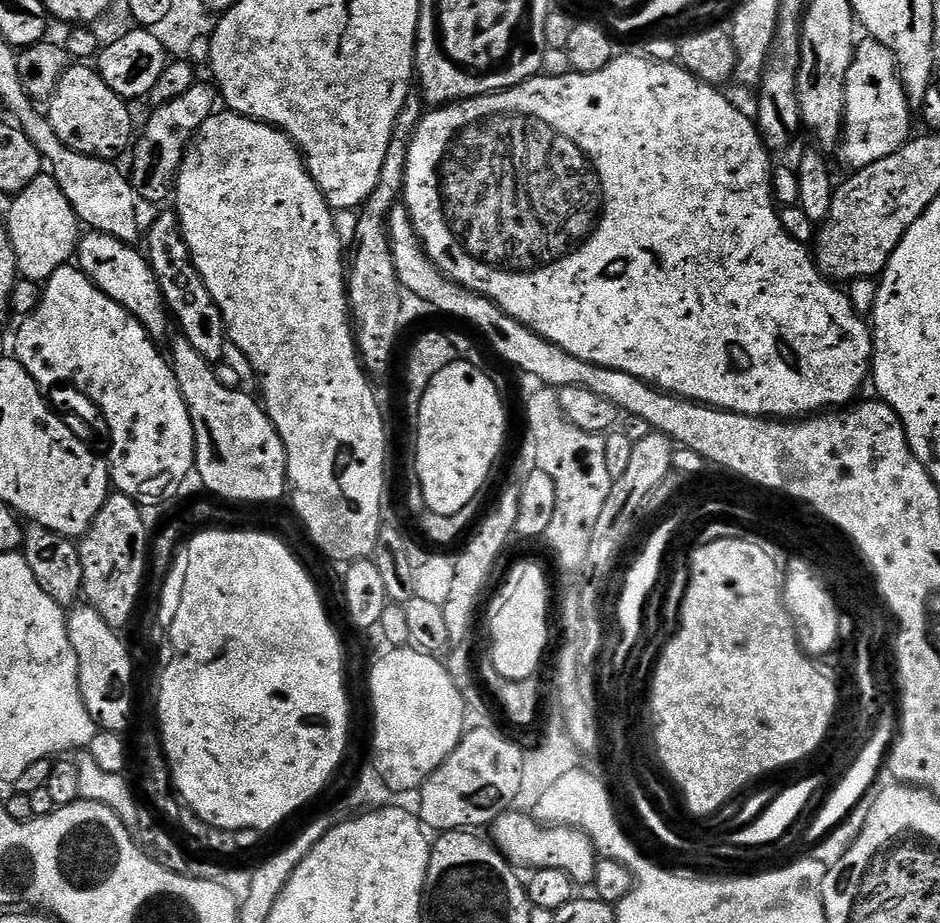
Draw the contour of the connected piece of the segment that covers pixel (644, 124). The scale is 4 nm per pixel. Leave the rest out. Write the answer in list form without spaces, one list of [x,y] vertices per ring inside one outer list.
[[[635,54],[629,56],[613,55],[612,60],[602,66],[602,70],[593,72],[567,72],[565,76],[546,76],[537,74],[532,79],[522,82],[513,88],[501,92],[491,92],[478,98],[460,100],[457,104],[446,104],[425,111],[418,122],[416,133],[408,141],[408,151],[404,153],[404,191],[402,203],[407,208],[418,234],[425,255],[429,262],[444,276],[492,300],[506,314],[510,314],[518,322],[522,322],[531,332],[537,332],[542,338],[562,346],[566,354],[574,354],[574,358],[582,358],[586,362],[594,362],[598,366],[606,366],[614,370],[622,370],[626,374],[634,374],[644,383],[659,388],[673,396],[686,400],[694,400],[698,404],[707,404],[709,408],[720,408],[723,412],[737,412],[747,416],[763,416],[789,421],[793,418],[807,418],[813,414],[823,413],[837,407],[836,396],[848,396],[863,386],[864,380],[870,376],[870,361],[872,359],[872,333],[865,317],[856,312],[843,287],[837,286],[829,277],[820,271],[813,253],[803,244],[799,244],[786,230],[780,221],[780,213],[775,196],[772,194],[772,170],[770,149],[760,137],[760,129],[756,127],[755,119],[748,116],[740,108],[735,108],[721,89],[714,84],[702,82],[694,74],[690,74],[679,63],[663,64],[657,60],[647,60]]]

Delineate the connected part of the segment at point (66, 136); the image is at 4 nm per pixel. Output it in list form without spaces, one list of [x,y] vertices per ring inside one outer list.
[[[76,62],[64,71],[52,92],[52,99],[47,101],[46,115],[48,121],[54,126],[54,134],[58,134],[58,138],[62,138],[62,142],[66,146],[70,146],[70,150],[78,150],[82,154],[94,158],[115,161],[120,158],[116,156],[122,155],[123,152],[125,155],[129,151],[134,140],[132,112],[128,109],[131,107],[118,94],[114,94],[114,90],[110,90],[110,86],[106,86],[106,82],[95,67],[87,68],[87,66],[89,66],[87,63]]]

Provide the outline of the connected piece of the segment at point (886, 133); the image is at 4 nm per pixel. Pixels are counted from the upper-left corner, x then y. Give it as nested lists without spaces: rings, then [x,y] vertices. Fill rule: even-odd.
[[[869,36],[857,43],[847,75],[844,130],[840,144],[840,155],[851,169],[865,168],[889,157],[911,137],[913,113],[896,75],[896,63],[890,50]],[[888,76],[893,77],[892,88],[888,88]]]

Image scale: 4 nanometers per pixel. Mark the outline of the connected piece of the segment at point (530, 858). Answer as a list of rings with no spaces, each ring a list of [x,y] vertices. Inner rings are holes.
[[[509,810],[500,815],[490,826],[491,839],[494,841],[504,859],[521,869],[535,870],[553,868],[570,874],[570,878],[578,886],[591,885],[595,878],[598,853],[592,840],[585,832],[576,828],[549,826],[541,824],[536,817],[527,811]]]

